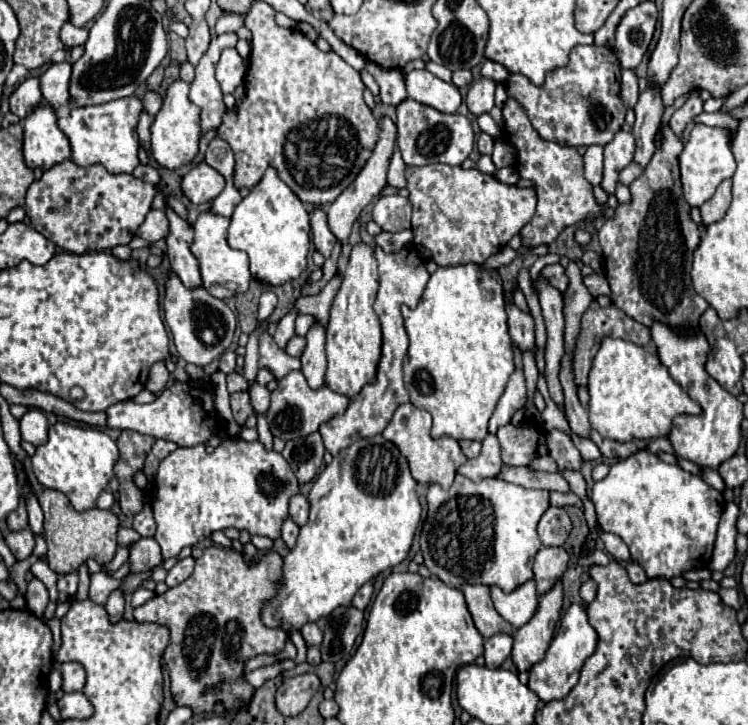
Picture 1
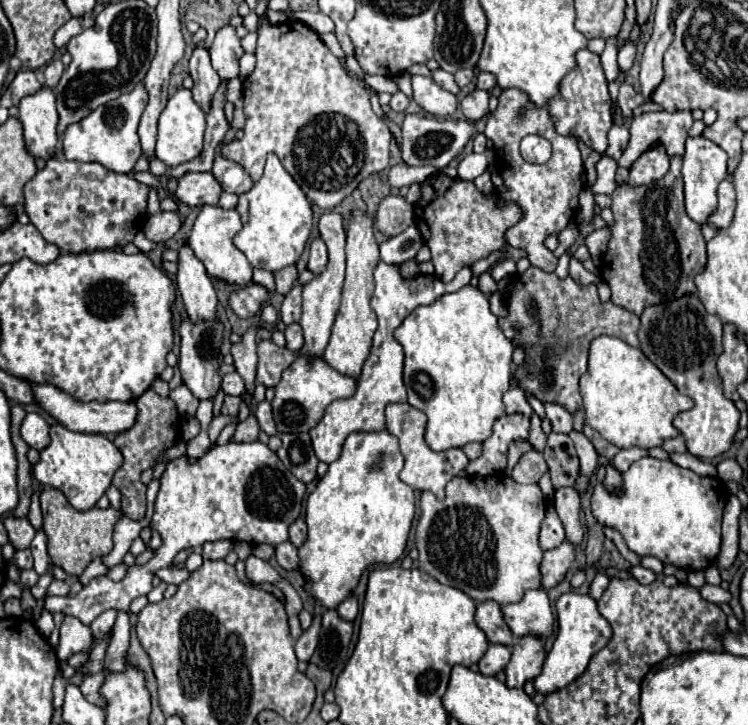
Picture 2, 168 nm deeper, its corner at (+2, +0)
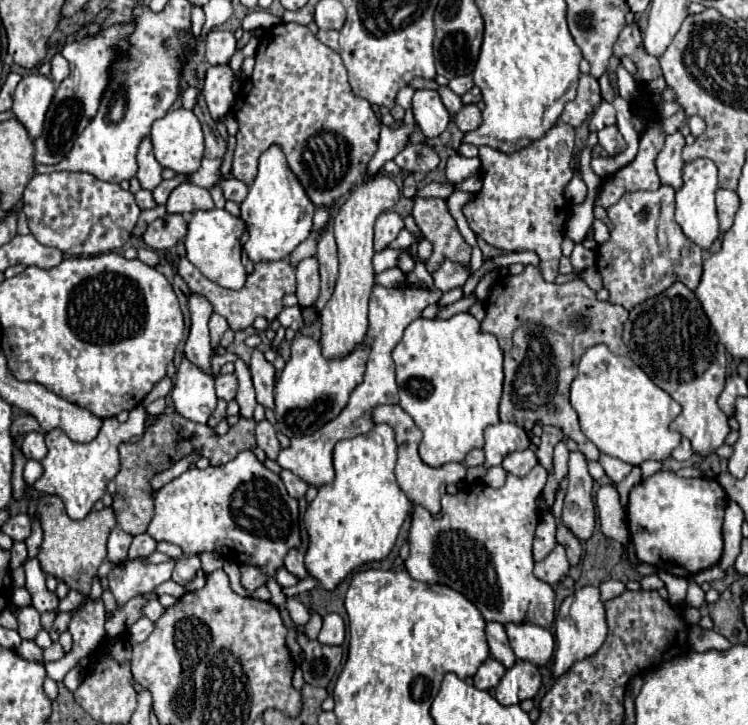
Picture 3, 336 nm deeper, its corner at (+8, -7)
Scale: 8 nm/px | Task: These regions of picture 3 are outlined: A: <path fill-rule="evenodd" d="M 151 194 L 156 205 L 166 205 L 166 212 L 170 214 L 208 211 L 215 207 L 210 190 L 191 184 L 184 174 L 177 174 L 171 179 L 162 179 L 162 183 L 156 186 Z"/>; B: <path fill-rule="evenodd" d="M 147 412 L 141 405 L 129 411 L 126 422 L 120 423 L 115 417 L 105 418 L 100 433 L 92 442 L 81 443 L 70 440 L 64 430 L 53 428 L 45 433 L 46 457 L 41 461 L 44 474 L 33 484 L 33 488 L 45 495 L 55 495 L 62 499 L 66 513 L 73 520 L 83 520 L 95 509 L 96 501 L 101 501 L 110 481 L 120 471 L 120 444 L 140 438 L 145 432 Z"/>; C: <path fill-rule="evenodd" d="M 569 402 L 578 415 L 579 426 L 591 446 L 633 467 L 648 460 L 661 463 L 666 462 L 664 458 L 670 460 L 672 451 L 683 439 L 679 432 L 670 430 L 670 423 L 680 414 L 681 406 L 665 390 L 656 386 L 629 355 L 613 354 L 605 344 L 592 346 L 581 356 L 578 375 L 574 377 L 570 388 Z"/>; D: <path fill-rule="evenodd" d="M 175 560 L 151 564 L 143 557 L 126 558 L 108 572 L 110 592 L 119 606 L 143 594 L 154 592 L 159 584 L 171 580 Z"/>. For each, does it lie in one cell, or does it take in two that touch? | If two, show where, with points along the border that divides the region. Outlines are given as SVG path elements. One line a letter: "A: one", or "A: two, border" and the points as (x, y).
A: two, border (186, 181), (180, 183), (169, 194), (165, 204)
B: one
C: one
D: one

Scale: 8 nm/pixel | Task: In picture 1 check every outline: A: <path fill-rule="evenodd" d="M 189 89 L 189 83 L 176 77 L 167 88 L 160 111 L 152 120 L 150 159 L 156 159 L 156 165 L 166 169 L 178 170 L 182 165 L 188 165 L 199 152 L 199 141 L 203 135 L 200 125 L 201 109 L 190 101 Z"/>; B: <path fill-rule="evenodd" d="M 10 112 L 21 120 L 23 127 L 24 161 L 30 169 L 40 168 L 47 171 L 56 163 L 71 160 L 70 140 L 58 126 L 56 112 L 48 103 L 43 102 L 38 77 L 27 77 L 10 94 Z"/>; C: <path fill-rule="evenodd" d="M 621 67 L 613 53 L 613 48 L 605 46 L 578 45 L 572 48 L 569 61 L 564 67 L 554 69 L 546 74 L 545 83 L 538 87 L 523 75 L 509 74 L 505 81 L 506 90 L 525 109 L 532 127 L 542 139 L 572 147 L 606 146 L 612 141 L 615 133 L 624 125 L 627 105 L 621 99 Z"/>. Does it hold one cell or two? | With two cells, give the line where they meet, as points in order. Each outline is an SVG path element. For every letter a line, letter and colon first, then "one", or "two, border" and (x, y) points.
A: one
B: two, border (43, 103), (34, 106), (21, 120)
C: one

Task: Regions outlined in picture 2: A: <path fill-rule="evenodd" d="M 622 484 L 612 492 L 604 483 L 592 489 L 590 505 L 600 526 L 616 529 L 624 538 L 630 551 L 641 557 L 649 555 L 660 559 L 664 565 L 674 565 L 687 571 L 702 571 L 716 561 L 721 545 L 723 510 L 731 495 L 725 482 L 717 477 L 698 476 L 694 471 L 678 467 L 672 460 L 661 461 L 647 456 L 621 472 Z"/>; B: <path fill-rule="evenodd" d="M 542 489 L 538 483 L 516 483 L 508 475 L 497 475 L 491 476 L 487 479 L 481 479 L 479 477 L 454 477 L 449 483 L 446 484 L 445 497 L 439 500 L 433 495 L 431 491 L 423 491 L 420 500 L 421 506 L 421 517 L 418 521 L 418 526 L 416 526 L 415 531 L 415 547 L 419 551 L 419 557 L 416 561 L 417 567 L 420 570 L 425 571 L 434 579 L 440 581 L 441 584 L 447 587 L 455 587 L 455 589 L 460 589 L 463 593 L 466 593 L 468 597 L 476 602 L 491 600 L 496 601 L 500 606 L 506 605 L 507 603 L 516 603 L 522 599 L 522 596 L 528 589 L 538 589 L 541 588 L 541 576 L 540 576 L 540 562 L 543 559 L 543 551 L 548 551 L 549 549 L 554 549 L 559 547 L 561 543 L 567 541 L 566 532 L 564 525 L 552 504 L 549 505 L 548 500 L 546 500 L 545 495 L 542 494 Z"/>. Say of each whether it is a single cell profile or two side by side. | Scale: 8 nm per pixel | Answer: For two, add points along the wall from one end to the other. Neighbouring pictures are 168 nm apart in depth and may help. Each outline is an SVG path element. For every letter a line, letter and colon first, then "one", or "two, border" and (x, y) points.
A: one
B: two, border (548, 504), (538, 532), (538, 544), (543, 550)

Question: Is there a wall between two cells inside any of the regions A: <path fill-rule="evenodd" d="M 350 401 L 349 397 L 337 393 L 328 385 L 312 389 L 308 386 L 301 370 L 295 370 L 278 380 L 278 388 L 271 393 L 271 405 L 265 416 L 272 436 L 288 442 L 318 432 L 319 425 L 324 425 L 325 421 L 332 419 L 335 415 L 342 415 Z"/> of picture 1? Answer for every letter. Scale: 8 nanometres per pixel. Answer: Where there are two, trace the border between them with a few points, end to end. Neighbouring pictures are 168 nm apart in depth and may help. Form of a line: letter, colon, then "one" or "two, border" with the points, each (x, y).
A: one

